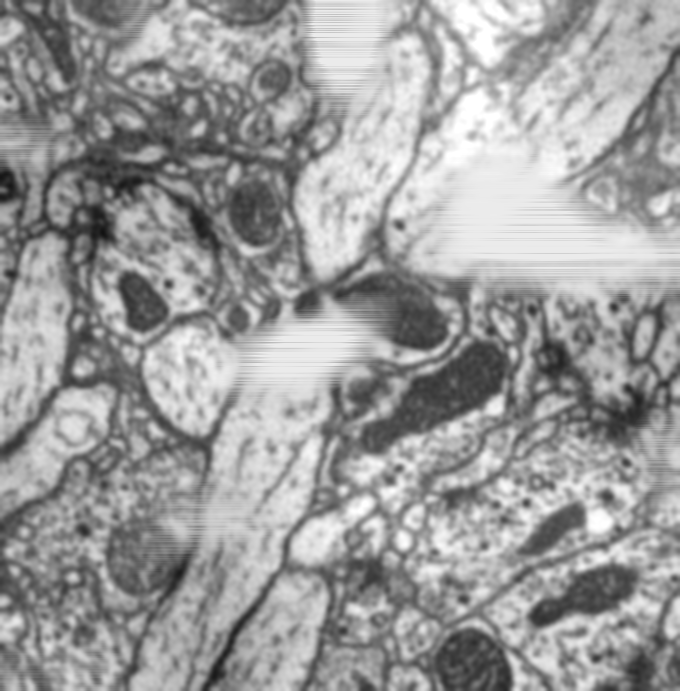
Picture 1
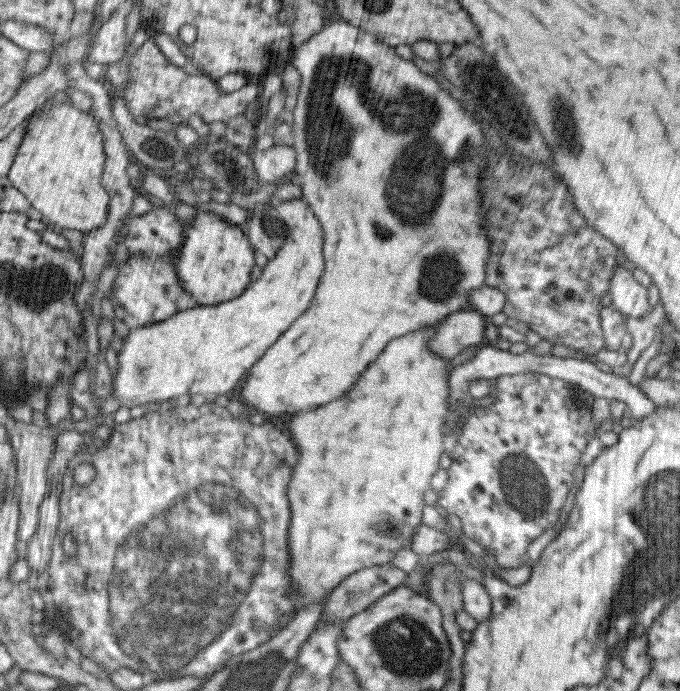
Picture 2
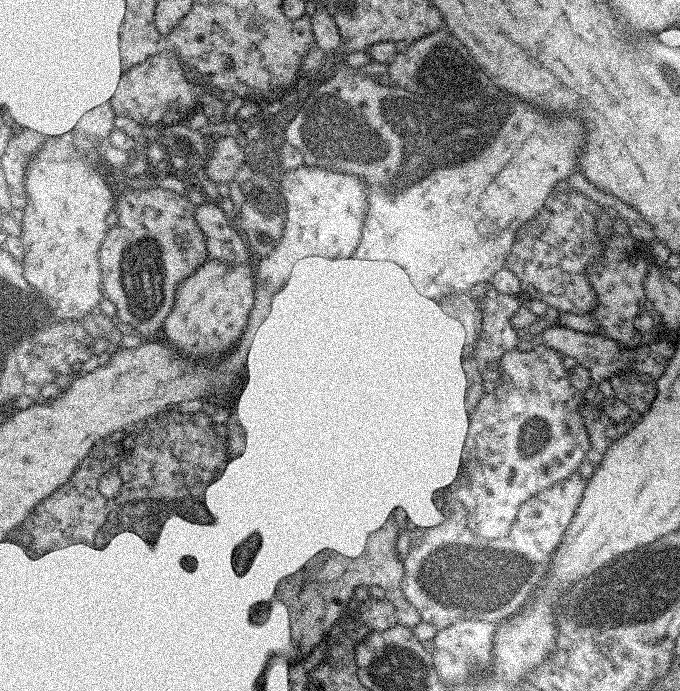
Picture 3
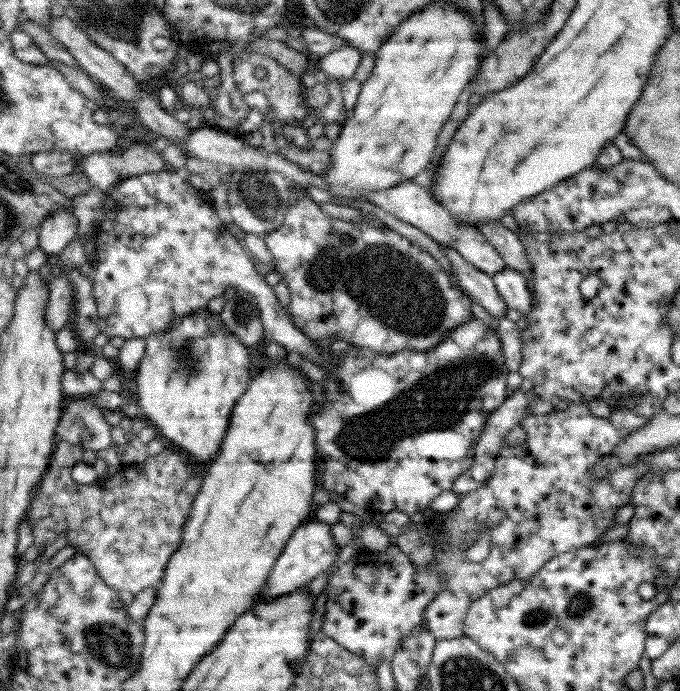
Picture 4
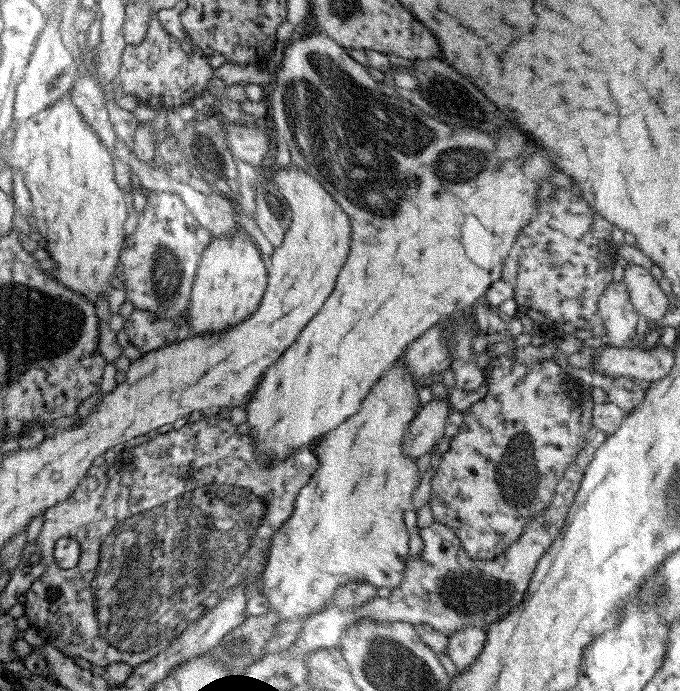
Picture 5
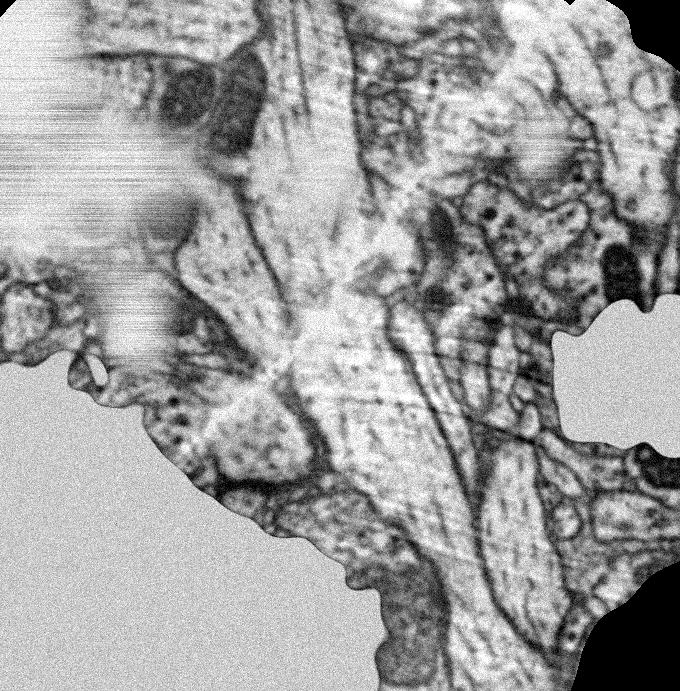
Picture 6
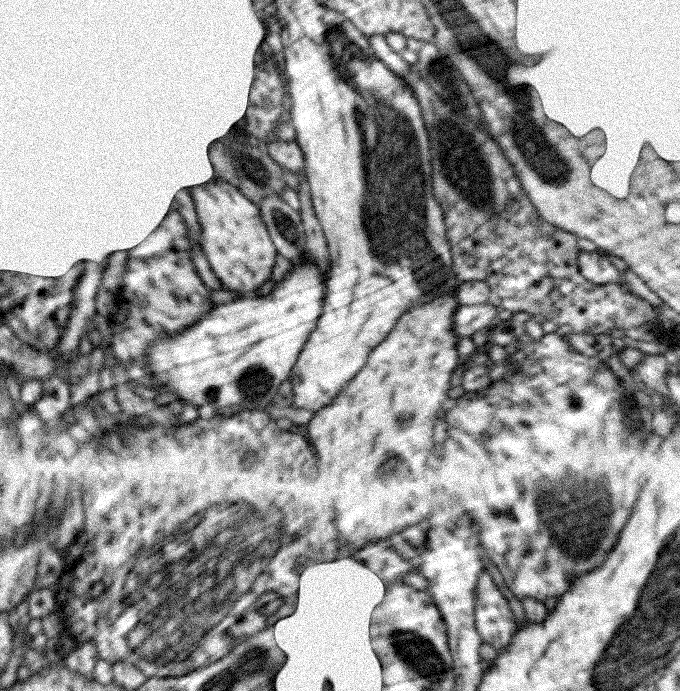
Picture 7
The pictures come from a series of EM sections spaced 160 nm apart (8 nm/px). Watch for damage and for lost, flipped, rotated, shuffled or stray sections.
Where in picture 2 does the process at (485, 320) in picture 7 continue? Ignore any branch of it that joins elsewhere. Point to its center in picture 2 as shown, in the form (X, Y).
(464, 329)

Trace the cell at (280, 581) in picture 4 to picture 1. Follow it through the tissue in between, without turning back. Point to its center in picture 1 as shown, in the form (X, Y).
(320, 545)

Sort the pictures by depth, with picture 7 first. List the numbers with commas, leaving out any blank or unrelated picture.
7, 2, 5, 3, 6, 1, 4

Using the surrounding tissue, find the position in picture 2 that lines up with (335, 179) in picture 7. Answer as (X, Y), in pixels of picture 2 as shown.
(339, 183)

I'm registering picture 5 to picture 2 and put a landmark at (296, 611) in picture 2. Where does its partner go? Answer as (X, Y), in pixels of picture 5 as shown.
(289, 589)

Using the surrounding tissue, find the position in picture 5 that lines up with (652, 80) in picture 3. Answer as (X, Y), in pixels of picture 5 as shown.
(668, 83)

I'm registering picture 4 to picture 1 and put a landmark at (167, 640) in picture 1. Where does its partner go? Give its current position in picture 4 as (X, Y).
(161, 641)

